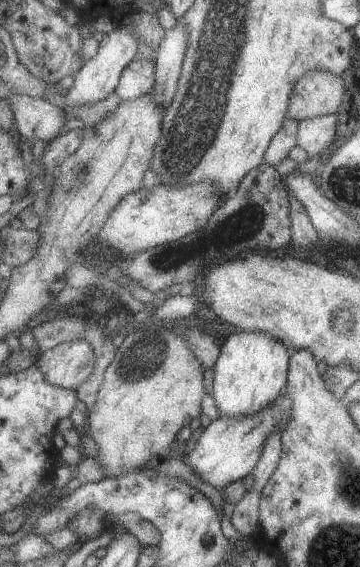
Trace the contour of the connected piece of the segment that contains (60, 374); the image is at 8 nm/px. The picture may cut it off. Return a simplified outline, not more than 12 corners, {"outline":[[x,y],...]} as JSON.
{"outline":[[85,340],[45,350],[35,365],[51,385],[75,390],[93,377]]}

